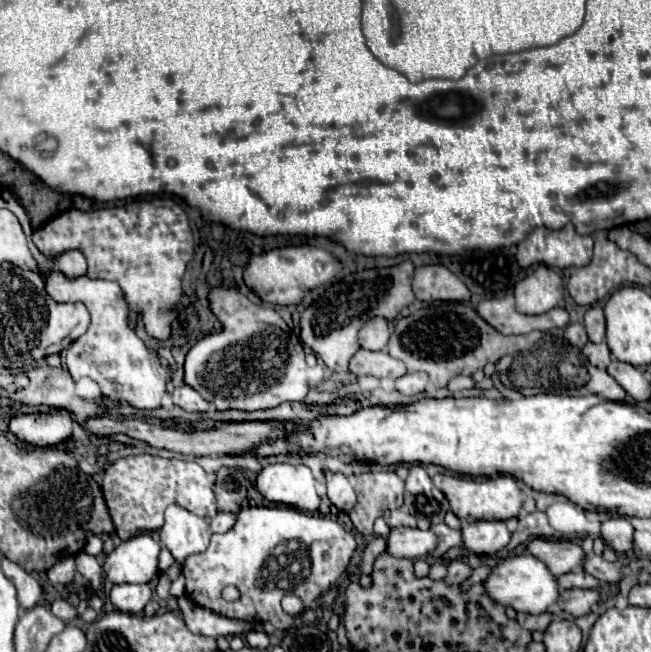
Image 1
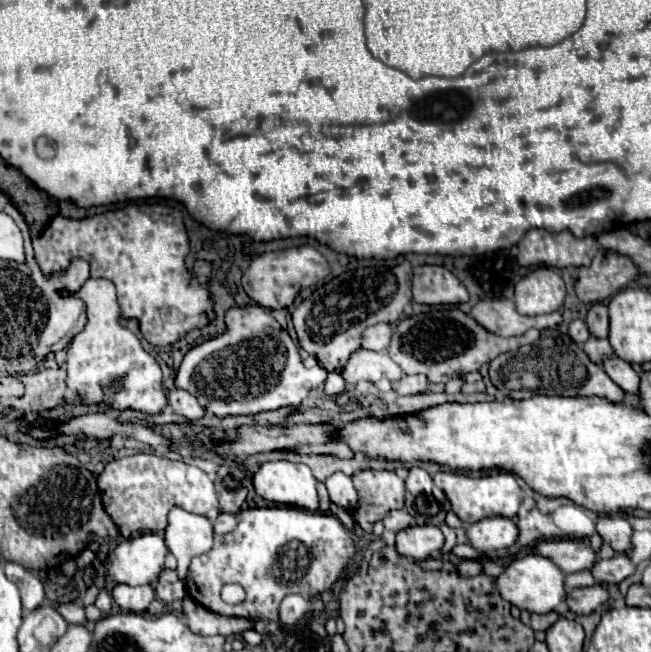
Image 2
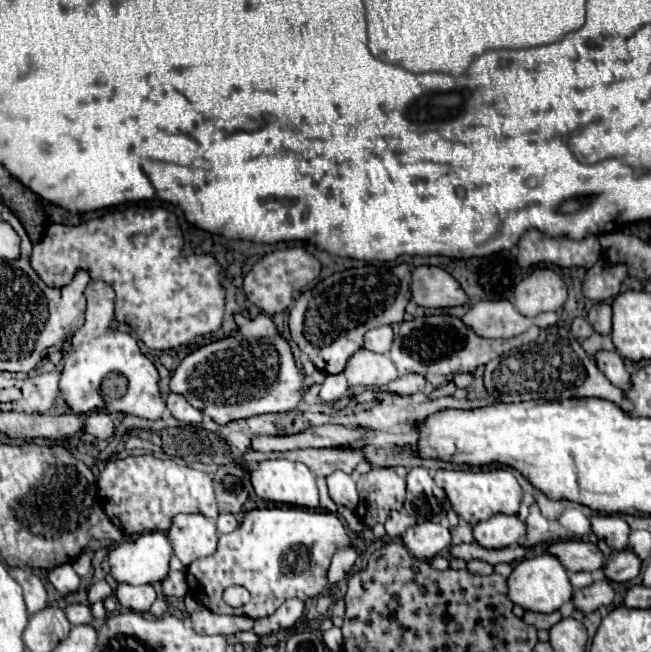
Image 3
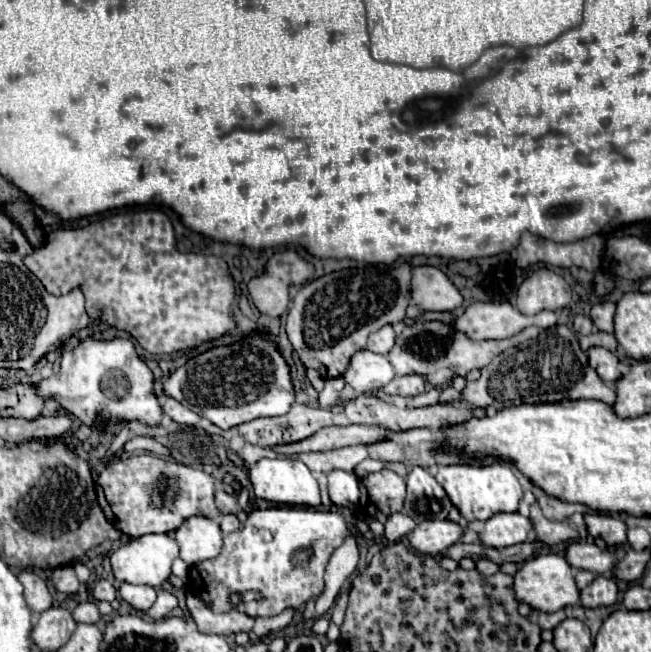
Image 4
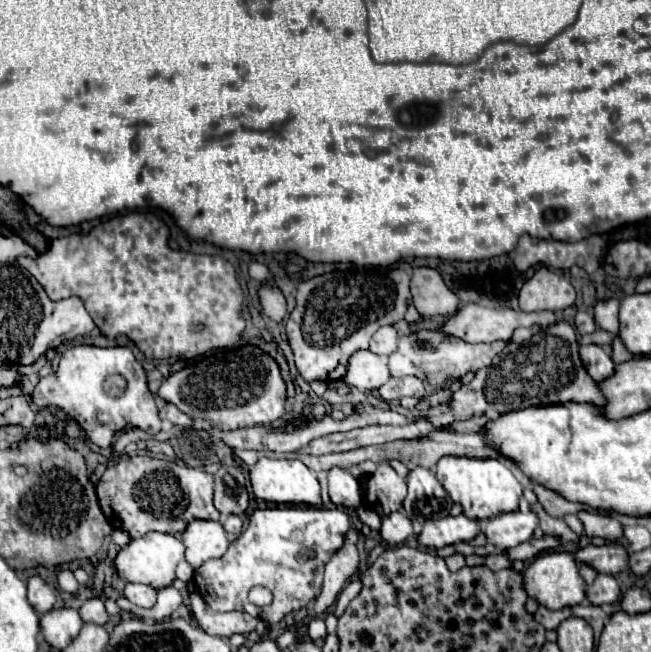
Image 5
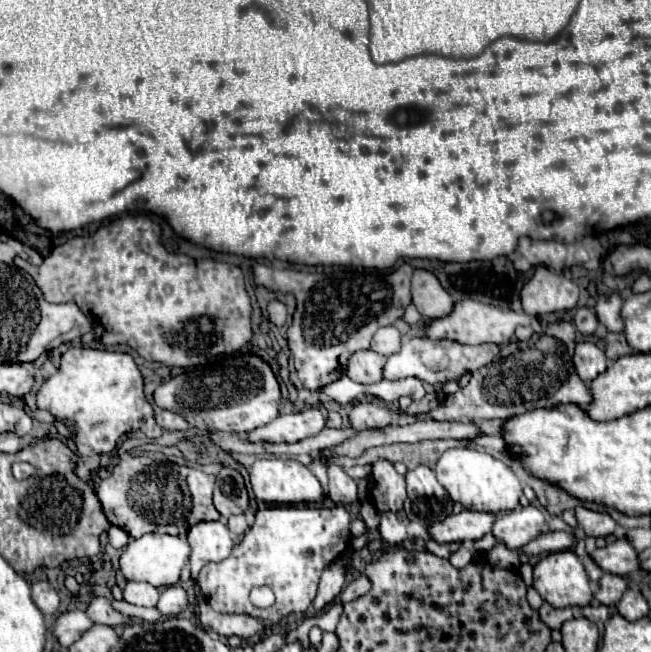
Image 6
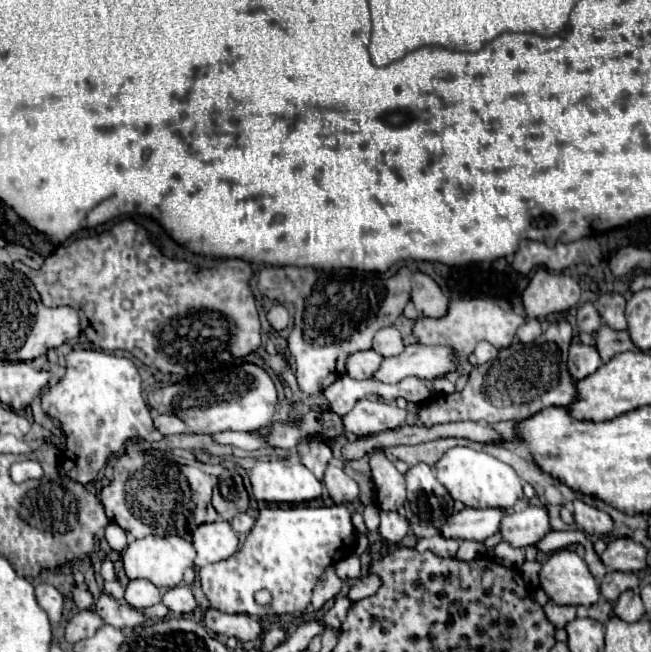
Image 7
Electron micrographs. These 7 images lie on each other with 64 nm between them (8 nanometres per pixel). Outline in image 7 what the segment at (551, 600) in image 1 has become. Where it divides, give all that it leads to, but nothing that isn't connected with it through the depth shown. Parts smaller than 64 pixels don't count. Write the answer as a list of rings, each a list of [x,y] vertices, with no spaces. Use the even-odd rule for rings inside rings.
[[[572,550],[554,552],[540,570],[540,586],[556,604],[592,606],[600,598],[586,562]]]

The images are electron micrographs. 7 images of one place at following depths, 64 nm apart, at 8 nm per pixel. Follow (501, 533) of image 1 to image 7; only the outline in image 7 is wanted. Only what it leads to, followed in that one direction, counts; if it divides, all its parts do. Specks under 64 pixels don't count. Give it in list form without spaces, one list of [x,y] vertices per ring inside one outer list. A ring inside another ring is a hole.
[[[528,506],[522,512],[512,512],[504,516],[504,524],[500,528],[504,540],[516,548],[540,542],[550,530],[550,516],[544,506]]]

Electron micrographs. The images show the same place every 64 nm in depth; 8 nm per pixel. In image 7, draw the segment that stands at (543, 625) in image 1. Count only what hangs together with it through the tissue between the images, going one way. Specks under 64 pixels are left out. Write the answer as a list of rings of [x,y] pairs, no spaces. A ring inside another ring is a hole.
[[[548,602],[544,606],[544,612],[548,616],[548,620],[552,620],[552,624],[556,628],[564,628],[568,622],[572,622],[576,618],[576,608],[574,606],[560,606],[556,602]]]

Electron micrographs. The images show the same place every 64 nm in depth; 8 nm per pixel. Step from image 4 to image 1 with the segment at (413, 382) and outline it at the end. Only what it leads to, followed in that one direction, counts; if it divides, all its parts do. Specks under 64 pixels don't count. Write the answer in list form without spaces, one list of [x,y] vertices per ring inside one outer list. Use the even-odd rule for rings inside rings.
[[[416,372],[416,374],[404,374],[396,380],[396,390],[404,396],[416,396],[422,394],[428,386],[428,376],[424,372]]]

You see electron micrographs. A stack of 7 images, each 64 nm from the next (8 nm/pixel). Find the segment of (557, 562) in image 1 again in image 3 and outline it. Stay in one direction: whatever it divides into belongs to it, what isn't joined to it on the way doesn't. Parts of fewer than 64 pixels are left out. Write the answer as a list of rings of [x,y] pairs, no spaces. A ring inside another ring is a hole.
[[[566,540],[566,542],[552,544],[548,552],[554,556],[560,556],[560,560],[564,560],[564,566],[570,572],[580,572],[580,570],[594,572],[594,570],[602,570],[606,564],[604,554],[592,542]]]

